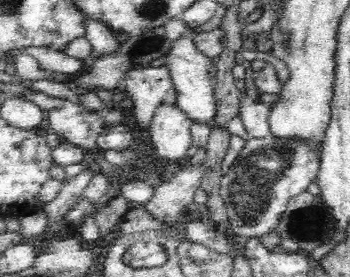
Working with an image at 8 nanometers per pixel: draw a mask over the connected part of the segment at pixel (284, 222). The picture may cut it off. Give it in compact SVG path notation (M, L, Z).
M306 191L289 199L276 231L286 239L298 241L324 237L328 243L328 233L334 232L330 231L332 225L333 219L325 202Z

